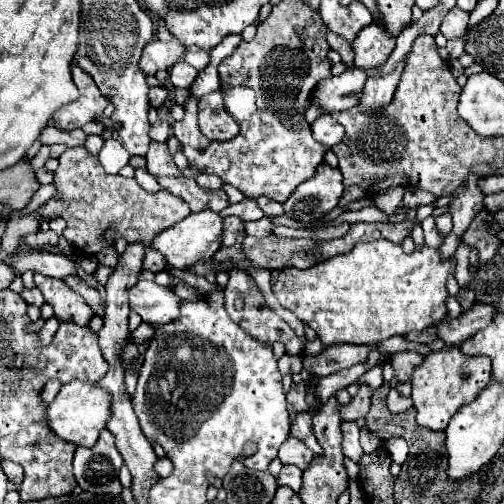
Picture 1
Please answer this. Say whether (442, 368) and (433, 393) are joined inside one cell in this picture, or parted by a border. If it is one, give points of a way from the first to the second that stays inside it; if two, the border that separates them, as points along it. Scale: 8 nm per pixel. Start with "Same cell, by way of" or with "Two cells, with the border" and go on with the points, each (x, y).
Same cell, by way of (437, 381)

